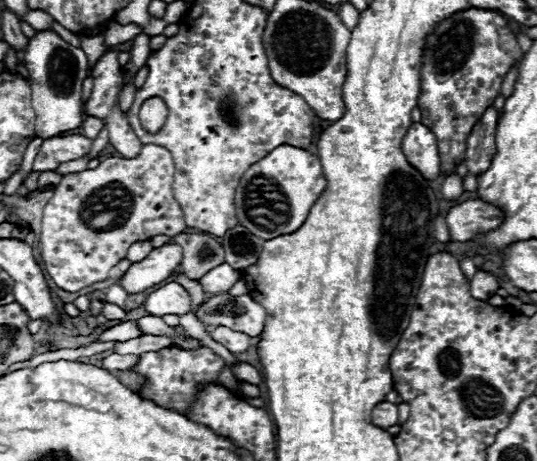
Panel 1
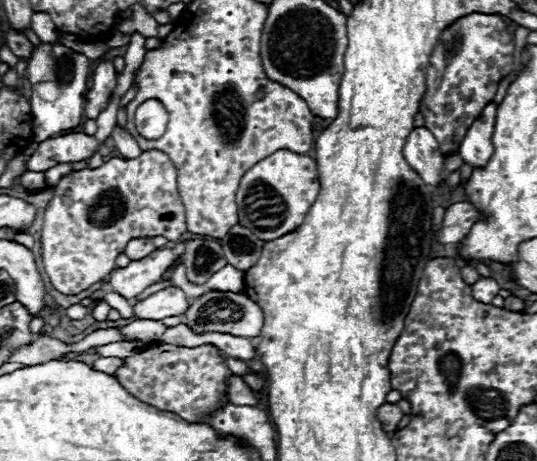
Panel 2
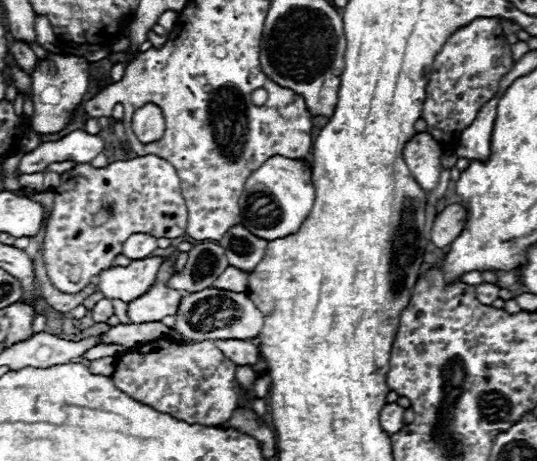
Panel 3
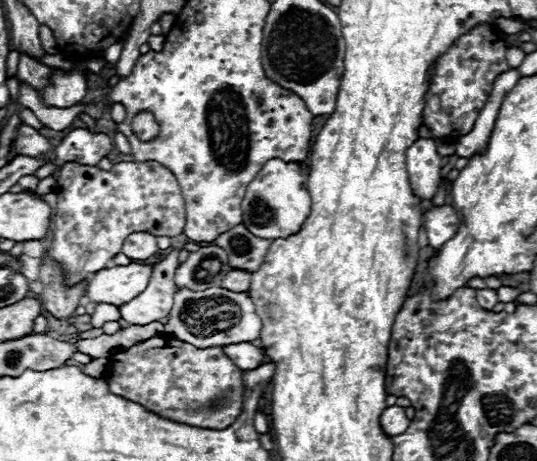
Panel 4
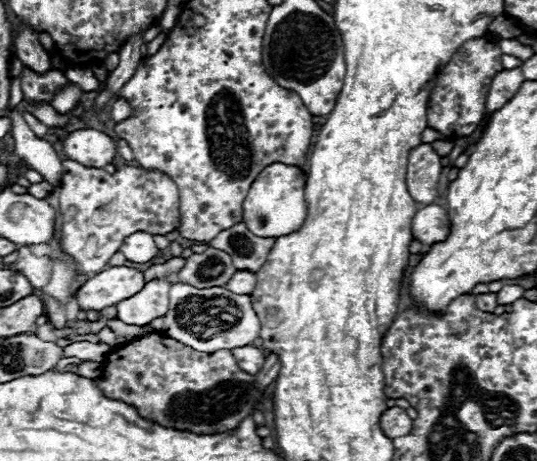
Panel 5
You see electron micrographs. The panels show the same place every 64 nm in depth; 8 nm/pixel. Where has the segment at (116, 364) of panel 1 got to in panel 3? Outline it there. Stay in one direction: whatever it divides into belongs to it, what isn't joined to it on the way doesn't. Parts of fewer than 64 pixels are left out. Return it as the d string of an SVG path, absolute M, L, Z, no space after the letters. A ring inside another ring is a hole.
M112 356L92 360L90 366L88 366L88 370L90 370L92 374L104 374L104 376L112 376L114 368L116 368L116 358L112 358Z

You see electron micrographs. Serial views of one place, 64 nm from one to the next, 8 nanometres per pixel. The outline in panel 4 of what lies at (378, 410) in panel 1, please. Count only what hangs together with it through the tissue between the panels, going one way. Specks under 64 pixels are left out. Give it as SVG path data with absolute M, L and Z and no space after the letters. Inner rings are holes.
M388 406L382 412L382 416L380 416L380 424L382 424L382 430L388 436L398 436L398 434L402 434L410 426L410 420L406 418L404 408L400 408L400 406Z

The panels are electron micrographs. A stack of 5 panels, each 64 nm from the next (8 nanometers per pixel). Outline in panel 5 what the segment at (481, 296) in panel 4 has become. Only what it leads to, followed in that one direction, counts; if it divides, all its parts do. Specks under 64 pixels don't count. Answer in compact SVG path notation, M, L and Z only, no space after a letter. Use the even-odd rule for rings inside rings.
M494 292L476 294L476 306L478 306L482 312L494 312L494 308L498 306L498 302L496 302L496 294L494 294Z

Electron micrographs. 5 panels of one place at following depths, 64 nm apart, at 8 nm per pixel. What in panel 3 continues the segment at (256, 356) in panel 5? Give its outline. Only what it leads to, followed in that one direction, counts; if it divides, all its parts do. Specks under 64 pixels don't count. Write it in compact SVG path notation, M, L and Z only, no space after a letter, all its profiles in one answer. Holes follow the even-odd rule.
M214 340L214 344L234 362L234 364L256 364L260 360L258 348L250 340Z

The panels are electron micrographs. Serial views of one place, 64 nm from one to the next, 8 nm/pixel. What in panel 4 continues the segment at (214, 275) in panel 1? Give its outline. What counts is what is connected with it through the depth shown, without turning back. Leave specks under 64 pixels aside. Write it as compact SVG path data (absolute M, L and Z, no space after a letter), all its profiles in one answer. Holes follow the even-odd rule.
M232 268L230 274L226 274L226 278L220 282L220 286L226 288L226 290L230 290L230 292L248 292L248 288L250 288L250 276L252 274L246 272L246 270Z

